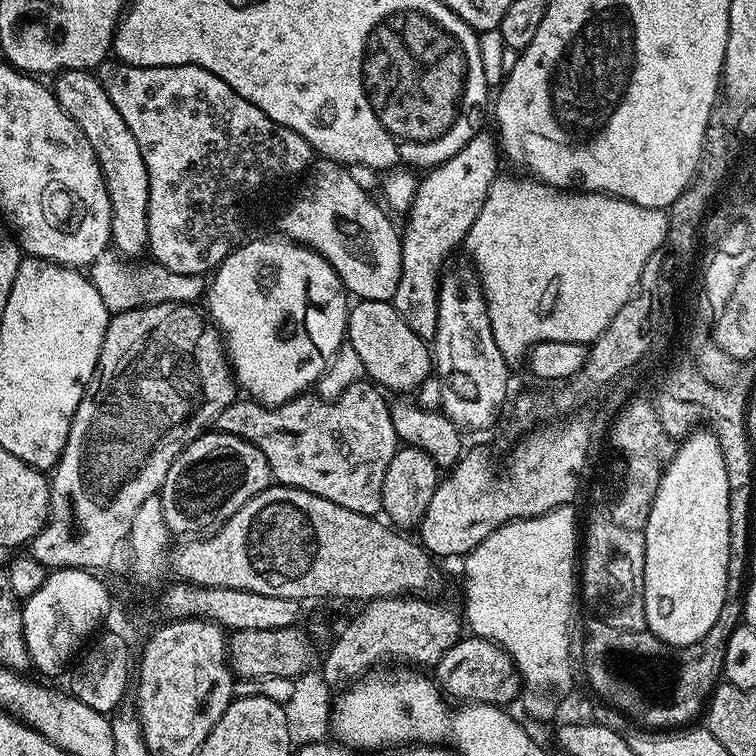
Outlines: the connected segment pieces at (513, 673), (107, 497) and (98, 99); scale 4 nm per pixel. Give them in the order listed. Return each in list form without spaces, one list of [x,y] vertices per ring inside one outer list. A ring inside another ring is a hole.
[[[471,634],[465,635],[453,648],[446,650],[446,654],[442,654],[440,661],[434,665],[434,679],[445,697],[456,702],[508,706],[508,703],[511,700],[515,701],[522,691],[522,677],[507,650],[502,645],[495,644],[493,640],[483,640],[482,637]]]
[[[150,304],[132,308],[128,312],[115,313],[109,319],[108,329],[104,331],[104,341],[100,347],[100,357],[96,363],[96,369],[90,378],[90,382],[84,388],[82,402],[78,402],[78,410],[72,415],[72,425],[70,426],[70,434],[66,438],[66,446],[50,476],[48,521],[44,524],[42,531],[30,541],[31,556],[45,570],[74,567],[100,570],[96,568],[106,567],[115,558],[120,544],[122,548],[122,545],[127,541],[128,531],[132,528],[134,514],[137,513],[138,506],[144,499],[159,493],[174,458],[178,458],[181,450],[191,440],[195,440],[197,436],[201,435],[215,421],[218,413],[227,404],[231,404],[237,395],[238,388],[234,383],[232,369],[224,350],[223,339],[219,331],[210,323],[209,317],[201,309],[200,313],[198,309],[196,304]]]
[[[66,68],[55,77],[55,80],[56,101],[86,134],[104,175],[104,185],[108,191],[112,211],[111,247],[125,258],[147,253],[150,248],[148,227],[150,178],[146,162],[142,158],[142,150],[138,146],[138,138],[134,138],[134,134],[130,134],[130,126],[122,122],[118,106],[110,102],[110,94],[106,94],[95,71],[87,68]]]

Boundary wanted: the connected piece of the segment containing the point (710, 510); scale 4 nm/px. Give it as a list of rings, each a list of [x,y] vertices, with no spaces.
[[[658,486],[657,496],[650,506],[649,520],[644,528],[644,623],[647,631],[656,635],[663,644],[670,644],[673,648],[685,648],[691,644],[698,644],[712,626],[718,622],[724,603],[729,594],[728,569],[734,563],[731,542],[730,510],[724,512],[724,504],[716,504],[716,496],[712,496],[712,504],[680,504],[680,500],[668,500],[668,488]]]

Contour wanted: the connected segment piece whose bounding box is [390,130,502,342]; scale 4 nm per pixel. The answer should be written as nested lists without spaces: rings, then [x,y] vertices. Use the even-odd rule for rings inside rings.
[[[481,130],[465,148],[458,150],[458,154],[427,169],[417,183],[412,205],[406,213],[408,221],[402,224],[401,277],[390,302],[418,338],[429,342],[436,339],[438,294],[440,277],[446,268],[444,263],[459,244],[461,247],[467,241],[470,226],[474,226],[486,202],[486,194],[490,194],[490,186],[498,178],[500,156],[502,160],[497,137]]]

